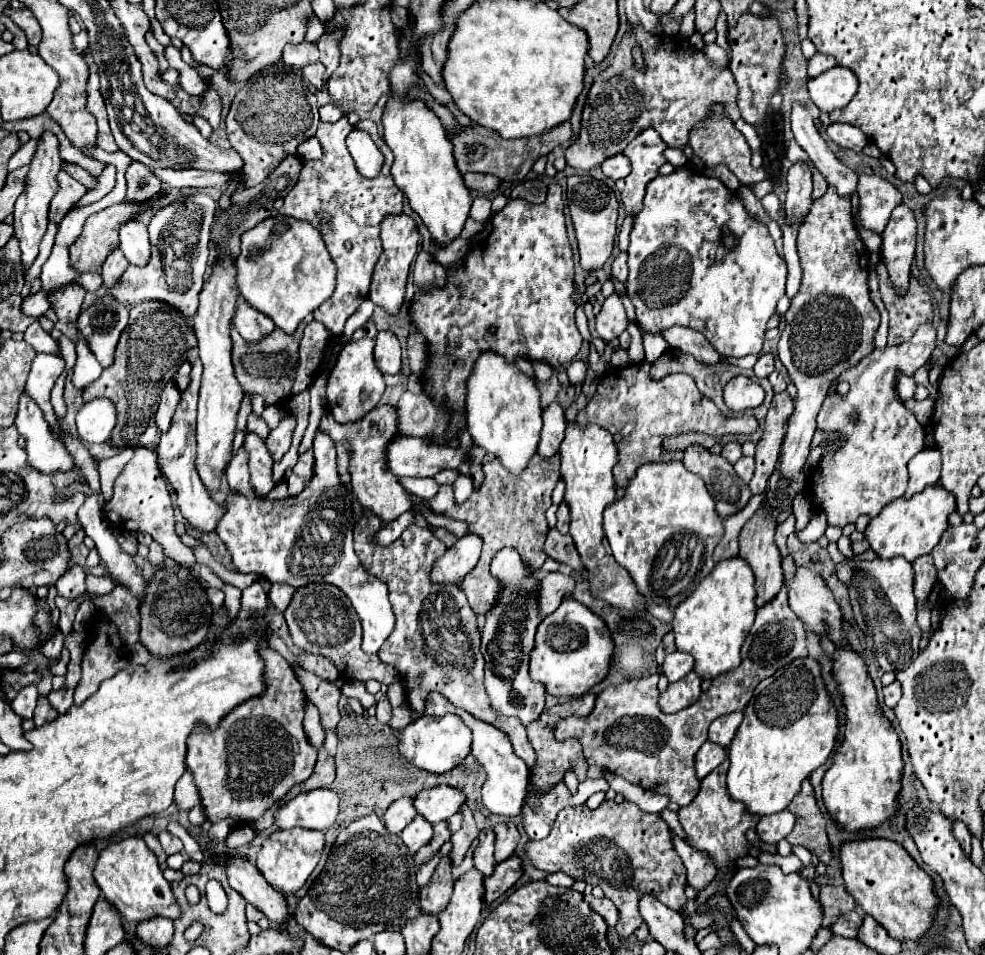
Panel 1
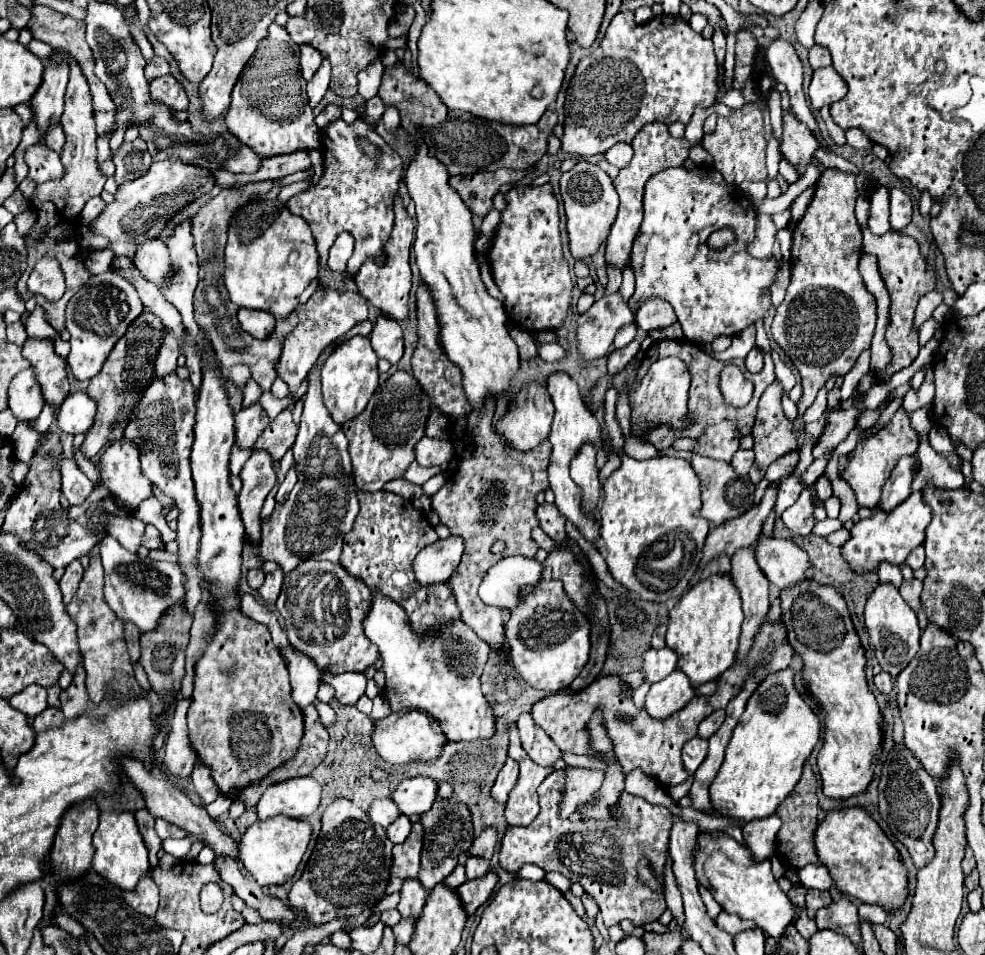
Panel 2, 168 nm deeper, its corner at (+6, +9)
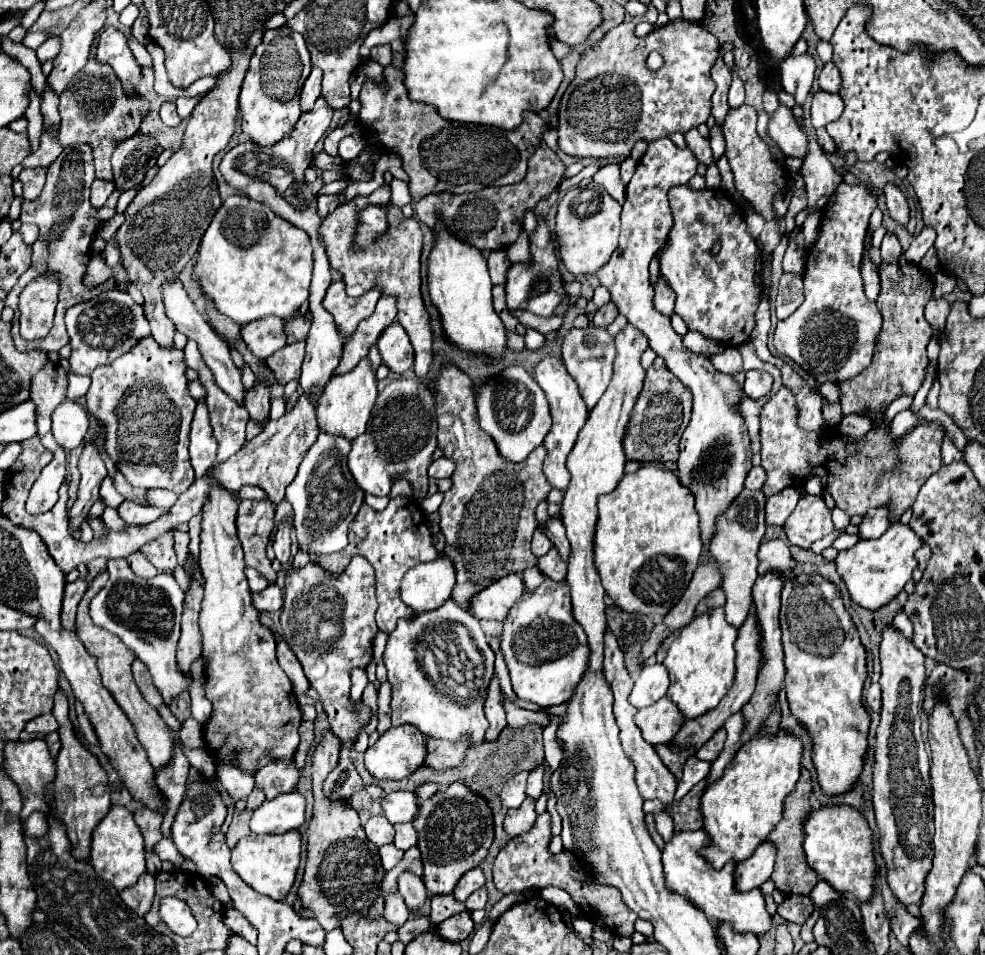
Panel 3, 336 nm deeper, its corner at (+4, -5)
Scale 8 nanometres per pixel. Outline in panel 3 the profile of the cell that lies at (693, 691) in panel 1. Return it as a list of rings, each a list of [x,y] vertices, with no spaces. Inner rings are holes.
[[[666,696],[654,702],[652,706],[638,710],[634,718],[636,726],[642,730],[644,740],[652,746],[672,742],[674,734],[684,724],[684,720],[686,718],[682,716],[682,712],[678,712],[678,708],[674,708],[674,702]]]

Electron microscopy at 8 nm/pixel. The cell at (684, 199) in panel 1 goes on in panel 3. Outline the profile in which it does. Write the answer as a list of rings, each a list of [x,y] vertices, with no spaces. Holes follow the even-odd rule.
[[[674,186],[668,192],[668,204],[672,208],[672,228],[666,236],[664,248],[660,248],[660,276],[670,284],[676,294],[676,314],[686,322],[688,330],[698,330],[706,338],[740,346],[748,342],[754,330],[754,314],[760,304],[760,248],[758,242],[748,234],[748,226],[742,208],[734,204],[732,196],[724,190],[694,190],[686,186]],[[720,244],[720,252],[712,254],[712,246]]]

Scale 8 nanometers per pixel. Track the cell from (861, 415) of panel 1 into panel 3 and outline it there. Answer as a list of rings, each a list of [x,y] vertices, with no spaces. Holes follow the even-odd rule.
[[[944,272],[934,274],[934,298],[946,296],[948,292],[954,290],[954,286],[956,286],[956,278],[954,276],[944,274]]]

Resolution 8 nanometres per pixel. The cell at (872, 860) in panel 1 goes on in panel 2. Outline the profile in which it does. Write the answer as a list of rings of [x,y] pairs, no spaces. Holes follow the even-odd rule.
[[[854,806],[826,812],[816,826],[814,840],[820,862],[828,868],[830,878],[842,894],[888,910],[898,908],[906,900],[906,866],[894,844],[864,808]]]

